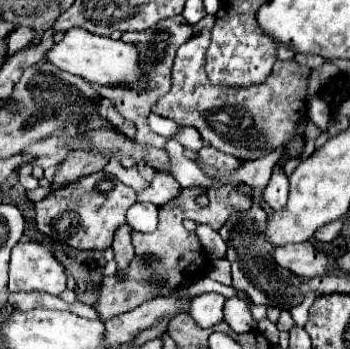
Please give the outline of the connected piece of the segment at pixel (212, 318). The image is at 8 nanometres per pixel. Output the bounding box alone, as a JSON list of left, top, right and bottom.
[190,293,226,327]

